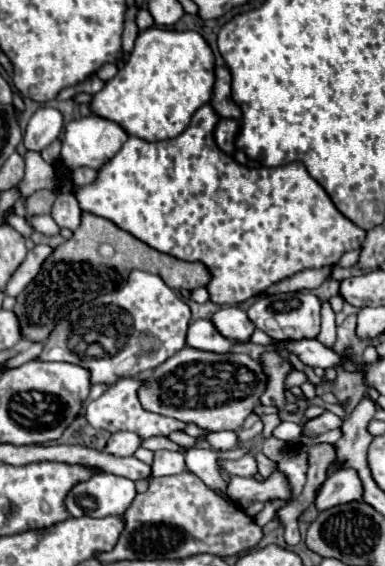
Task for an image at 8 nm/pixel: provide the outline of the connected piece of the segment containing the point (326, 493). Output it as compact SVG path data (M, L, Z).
M346 467L336 471L322 483L322 489L316 497L316 507L318 511L324 511L350 501L362 501L362 481L358 479L358 473L354 469Z

